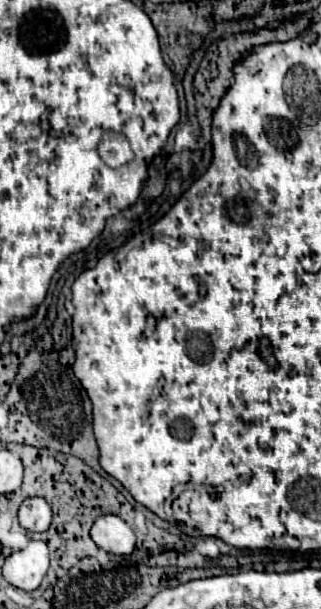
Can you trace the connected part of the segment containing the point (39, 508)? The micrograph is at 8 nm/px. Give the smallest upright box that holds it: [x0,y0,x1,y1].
[18,496,52,532]

